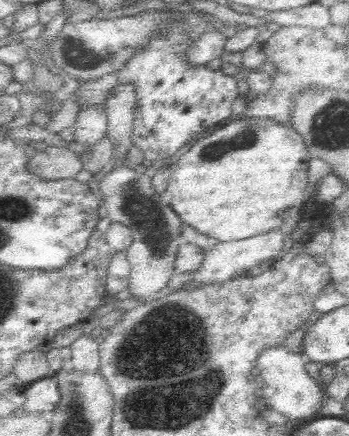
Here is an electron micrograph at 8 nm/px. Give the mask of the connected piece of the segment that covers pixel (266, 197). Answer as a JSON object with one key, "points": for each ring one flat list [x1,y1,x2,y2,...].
{"points":[[260,117,229,122,198,140,170,166,167,187,171,195,169,207,181,223,194,227,198,233,212,237,217,242,248,239,258,233,278,229,286,225,286,221,292,221,292,215,286,213,302,203,308,179,308,159,310,157,304,141,292,126]]}

